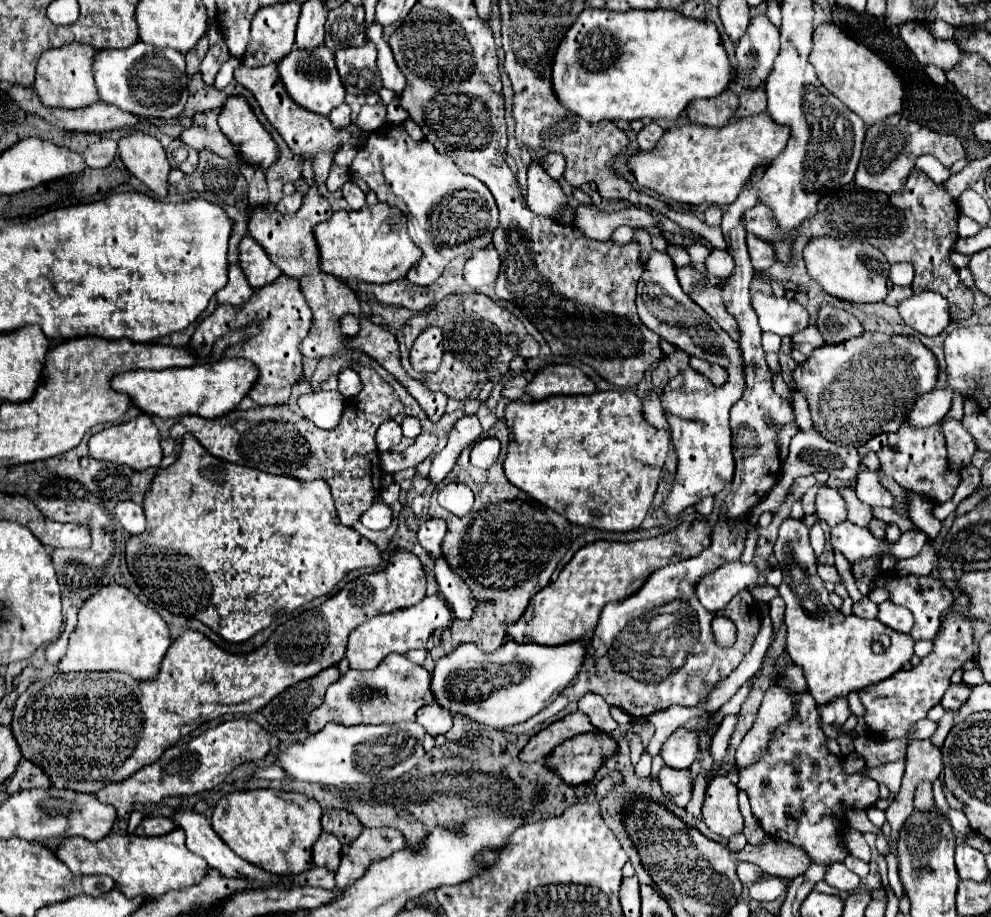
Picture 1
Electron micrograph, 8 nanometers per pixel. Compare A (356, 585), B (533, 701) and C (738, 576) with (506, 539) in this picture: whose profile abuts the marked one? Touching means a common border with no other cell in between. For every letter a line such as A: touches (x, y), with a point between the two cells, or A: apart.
A: apart
B: touches (477, 647)
C: apart

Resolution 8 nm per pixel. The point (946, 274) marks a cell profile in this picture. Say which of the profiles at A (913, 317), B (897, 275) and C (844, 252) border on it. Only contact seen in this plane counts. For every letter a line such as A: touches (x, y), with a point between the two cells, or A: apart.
A: touches (943, 297)
B: touches (911, 265)
C: touches (855, 240)

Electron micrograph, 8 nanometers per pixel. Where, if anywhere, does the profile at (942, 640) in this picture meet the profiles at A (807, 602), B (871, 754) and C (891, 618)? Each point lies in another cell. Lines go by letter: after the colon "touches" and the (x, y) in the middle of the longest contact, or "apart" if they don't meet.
A: touches (873, 683)
B: touches (888, 739)
C: apart

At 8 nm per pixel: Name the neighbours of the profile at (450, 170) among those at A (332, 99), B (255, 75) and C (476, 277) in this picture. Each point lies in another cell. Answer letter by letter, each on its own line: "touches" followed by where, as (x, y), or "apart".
A: apart
B: touches (363, 140)
C: touches (482, 247)

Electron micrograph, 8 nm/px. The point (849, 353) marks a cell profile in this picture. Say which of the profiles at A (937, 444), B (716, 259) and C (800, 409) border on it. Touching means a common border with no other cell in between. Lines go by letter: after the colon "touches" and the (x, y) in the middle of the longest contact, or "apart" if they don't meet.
A: touches (896, 429)
B: apart
C: touches (807, 405)

